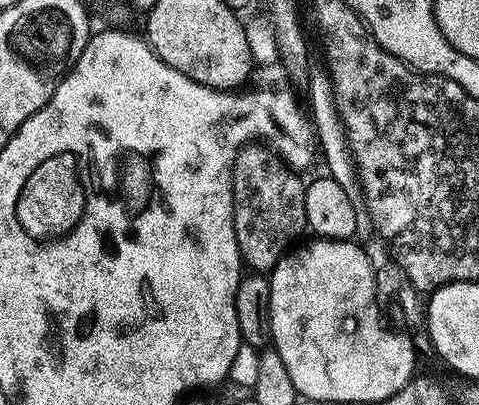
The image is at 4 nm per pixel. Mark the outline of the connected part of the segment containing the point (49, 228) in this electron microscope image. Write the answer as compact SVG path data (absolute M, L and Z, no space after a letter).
M58 148L53 154L44 154L40 159L30 164L30 169L25 178L22 192L24 198L20 199L20 222L24 222L24 226L28 226L28 234L36 234L36 238L56 238L56 242L70 244L68 239L68 226L72 226L72 222L76 222L76 218L80 218L80 206L84 206L84 194L90 194L90 172L88 166L84 163L84 158L80 154L76 154L75 148Z

